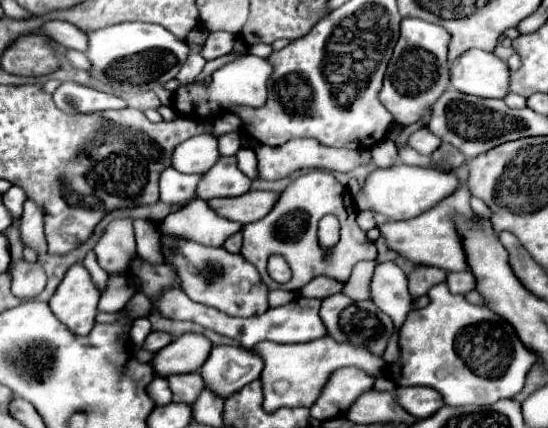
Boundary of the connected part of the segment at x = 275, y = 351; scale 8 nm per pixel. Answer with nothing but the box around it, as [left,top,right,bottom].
[253,336,385,412]

